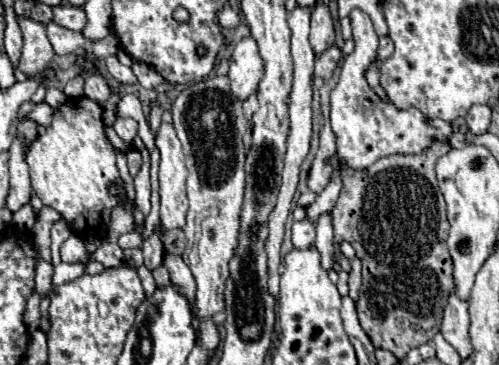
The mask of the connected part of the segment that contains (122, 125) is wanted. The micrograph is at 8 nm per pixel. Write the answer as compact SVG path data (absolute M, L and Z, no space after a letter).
M122 118L122 120L116 120L116 122L114 122L114 130L118 132L118 136L120 136L126 144L132 144L134 136L138 134L138 124L136 124L136 120L132 120L132 118Z

